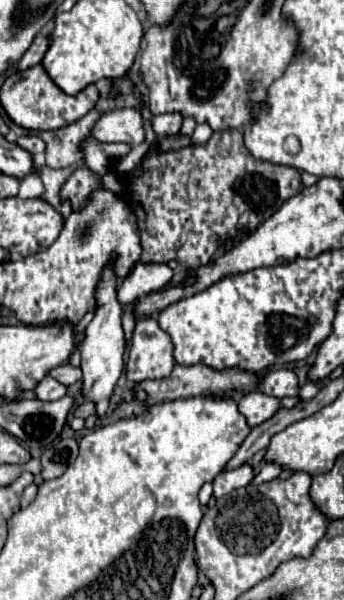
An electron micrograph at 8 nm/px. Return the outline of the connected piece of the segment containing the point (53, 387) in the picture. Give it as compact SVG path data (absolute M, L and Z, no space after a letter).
M45 376L39 382L35 394L37 394L39 400L59 400L59 398L63 398L67 394L67 386L57 382L53 376Z

